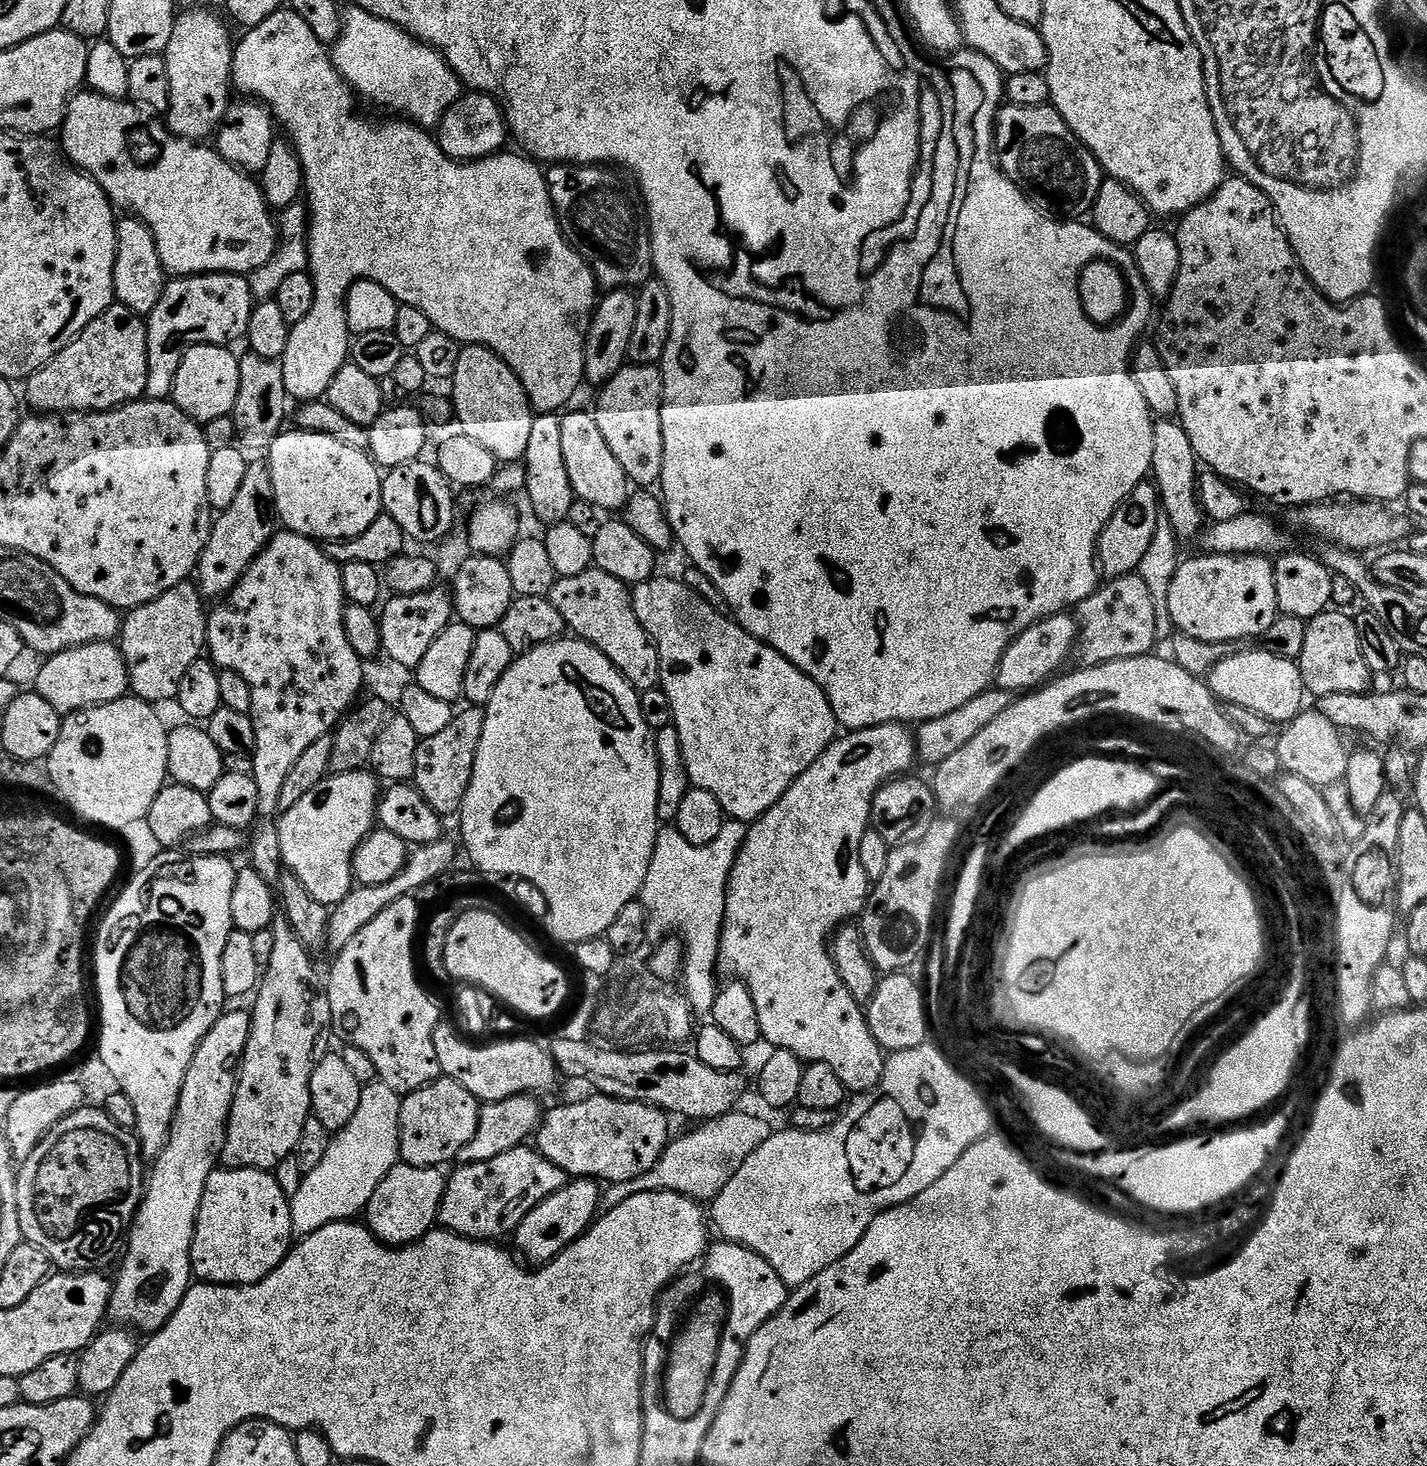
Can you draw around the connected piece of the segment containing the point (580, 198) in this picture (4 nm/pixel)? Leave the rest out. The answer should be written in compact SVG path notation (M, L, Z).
M553 164L547 169L546 179L548 193L552 199L552 205L556 211L556 217L560 223L560 232L568 239L568 244L581 256L592 268L596 275L597 285L604 290L636 290L639 289L653 275L652 267L652 236L648 233L648 218L643 199L639 195L628 193L628 184L620 176L615 176L615 171L604 166L585 166L583 164Z

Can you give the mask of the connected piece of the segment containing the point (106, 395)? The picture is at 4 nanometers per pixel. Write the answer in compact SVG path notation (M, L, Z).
M114 302L106 309L98 318L94 318L94 322L90 322L90 326L83 328L72 341L70 341L61 352L55 356L50 362L46 362L33 376L29 376L26 381L28 387L28 400L26 396L26 404L29 409L35 410L40 414L64 414L60 412L72 412L68 414L83 414L86 412L109 412L112 408L120 408L124 404L131 404L132 401L141 399L146 390L146 378L148 377L148 326L145 317L140 316L134 310L130 310L125 304Z

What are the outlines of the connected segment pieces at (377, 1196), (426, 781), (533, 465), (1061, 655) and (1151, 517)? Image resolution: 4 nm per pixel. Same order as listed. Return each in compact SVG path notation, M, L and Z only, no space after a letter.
M400 1162L390 1170L390 1174L386 1174L386 1178L382 1178L366 1209L366 1227L380 1243L389 1246L415 1244L425 1234L433 1231L446 1183L445 1173L440 1172L443 1171L439 1167L419 1168Z
M468 706L465 709L465 712L457 711L453 715L446 730L434 734L434 738L421 740L416 751L414 787L442 818L448 818L451 812L452 815L459 813L466 790L470 786L478 742L482 738L484 708Z
M540 414L535 417L530 426L530 443L526 446L526 454L523 461L526 470L526 482L524 492L528 496L528 504L532 512L540 520L545 520L545 525L559 524L569 519L568 511L574 505L572 487L570 486L570 474L566 474L566 462L562 459L562 426L560 416L556 414Z
M1071 615L1047 616L1046 619L1027 628L1018 638L1014 638L1014 642L1010 642L996 671L995 687L1001 692L1013 694L1027 694L1041 687L1045 681L1055 677L1065 667L1063 664L1067 662L1068 656L1070 660L1077 643L1078 629Z
M1145 482L1134 486L1134 490L1114 510L1114 518L1106 522L1106 526L1100 535L1100 541L1096 543L1096 562L1099 571L1108 580L1117 580L1120 576L1131 576L1137 571L1150 542L1154 539L1154 532L1158 527L1158 518L1162 513L1160 494L1155 483Z

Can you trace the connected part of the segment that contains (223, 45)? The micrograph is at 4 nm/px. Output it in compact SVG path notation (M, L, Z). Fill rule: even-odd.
M207 8L181 11L174 22L170 42L162 53L166 75L170 78L166 123L173 134L184 140L207 141L207 136L209 139L215 133L228 112L234 40L228 37L229 25L216 15Z

